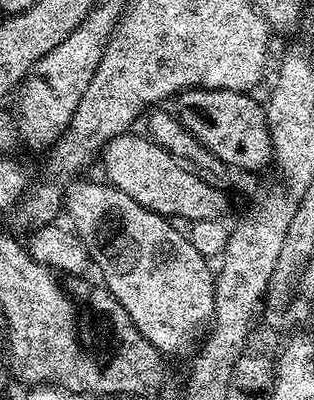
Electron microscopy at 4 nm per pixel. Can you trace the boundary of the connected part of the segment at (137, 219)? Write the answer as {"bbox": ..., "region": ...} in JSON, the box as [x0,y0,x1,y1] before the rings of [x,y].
{"bbox":[64,182,216,356],"region":[[[101,182],[65,188],[64,211],[74,222],[70,222],[73,230],[89,251],[93,266],[98,266],[106,290],[124,305],[138,332],[163,356],[192,351],[203,334],[202,326],[214,317],[216,275],[212,267],[210,271],[211,264],[167,216],[144,209],[128,193]]]}

